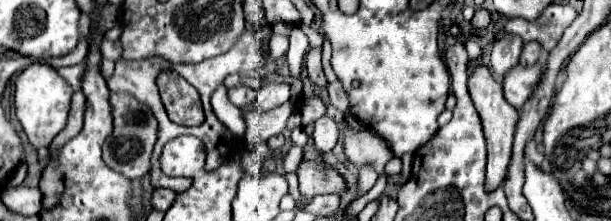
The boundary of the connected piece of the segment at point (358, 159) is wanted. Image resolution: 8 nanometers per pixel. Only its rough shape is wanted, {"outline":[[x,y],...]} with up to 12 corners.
{"outline":[[344,128],[344,152],[356,166],[372,164],[378,174],[394,158],[372,130]]}

